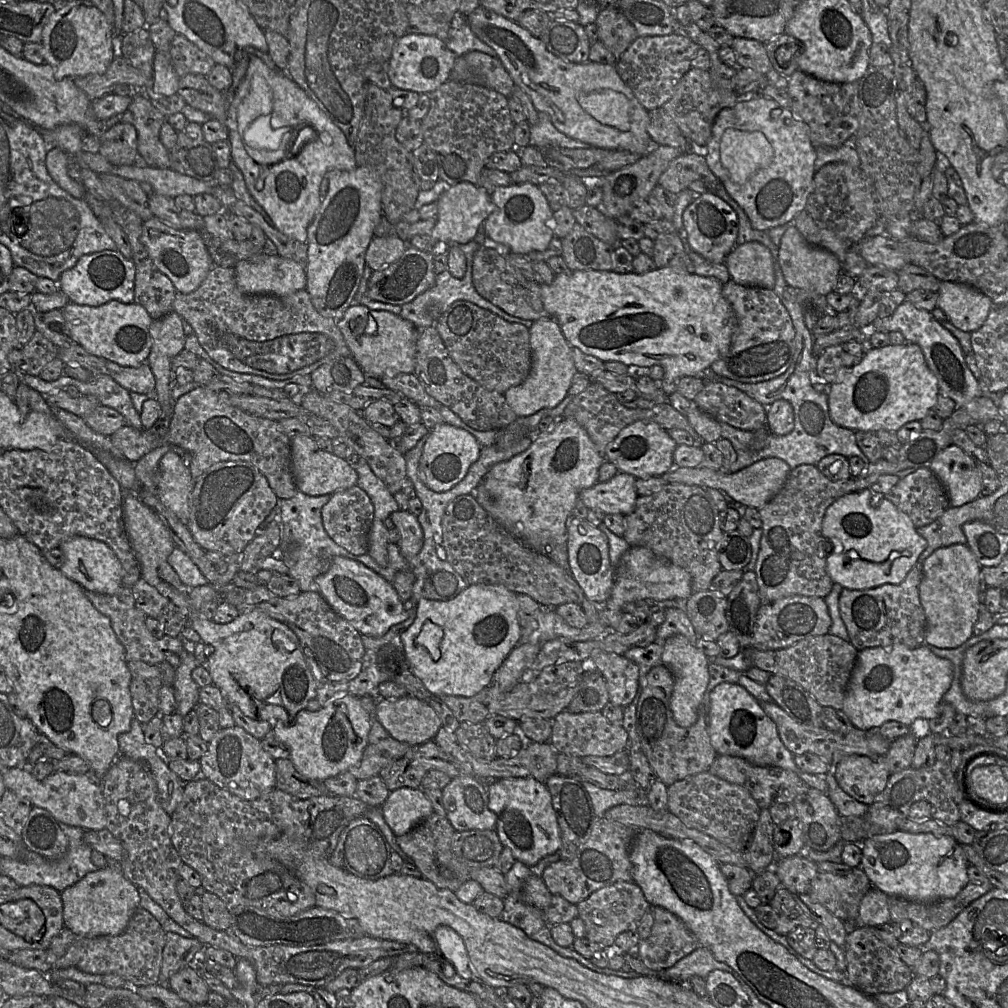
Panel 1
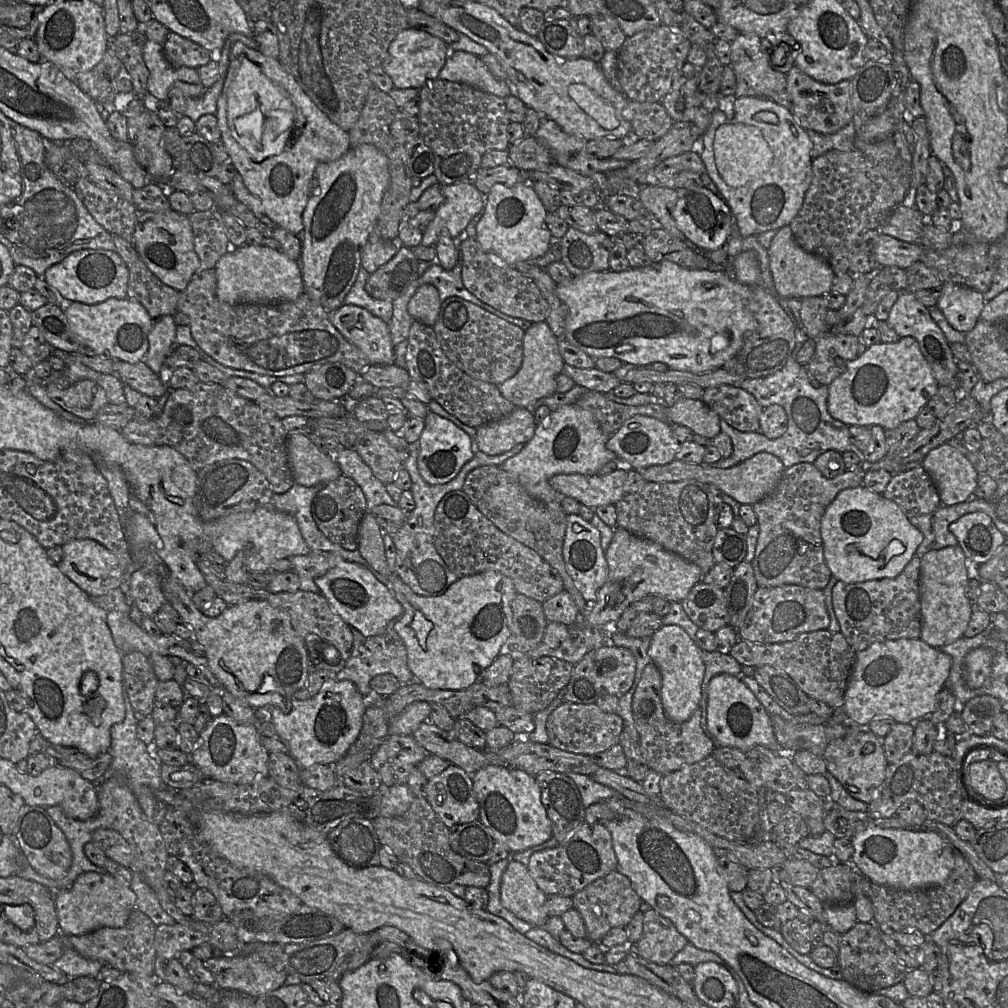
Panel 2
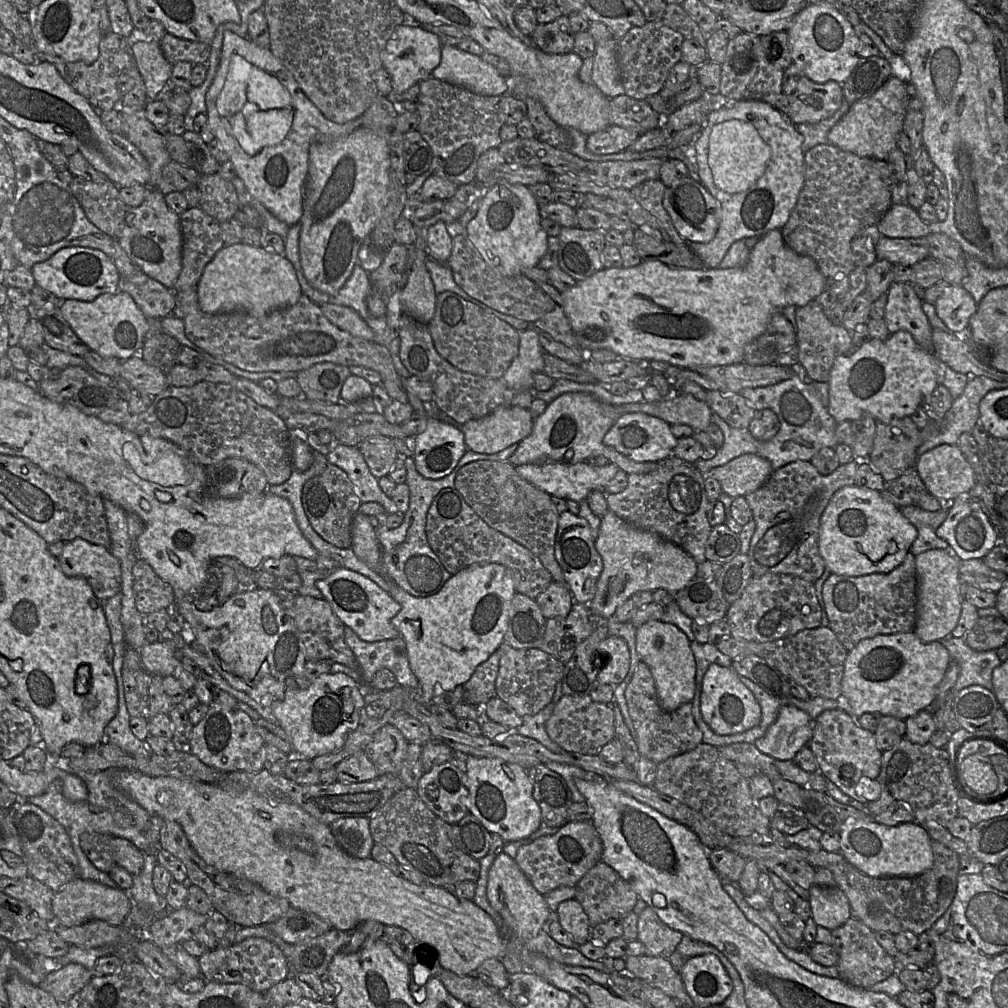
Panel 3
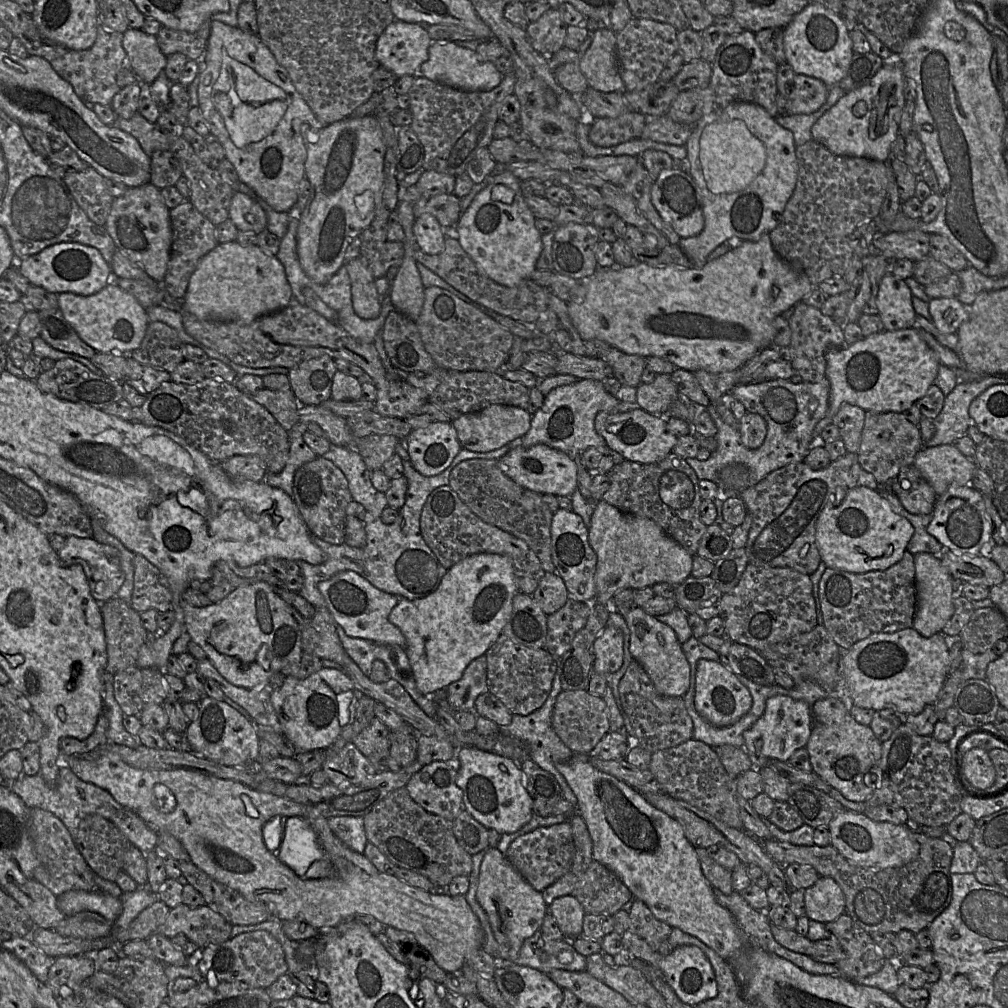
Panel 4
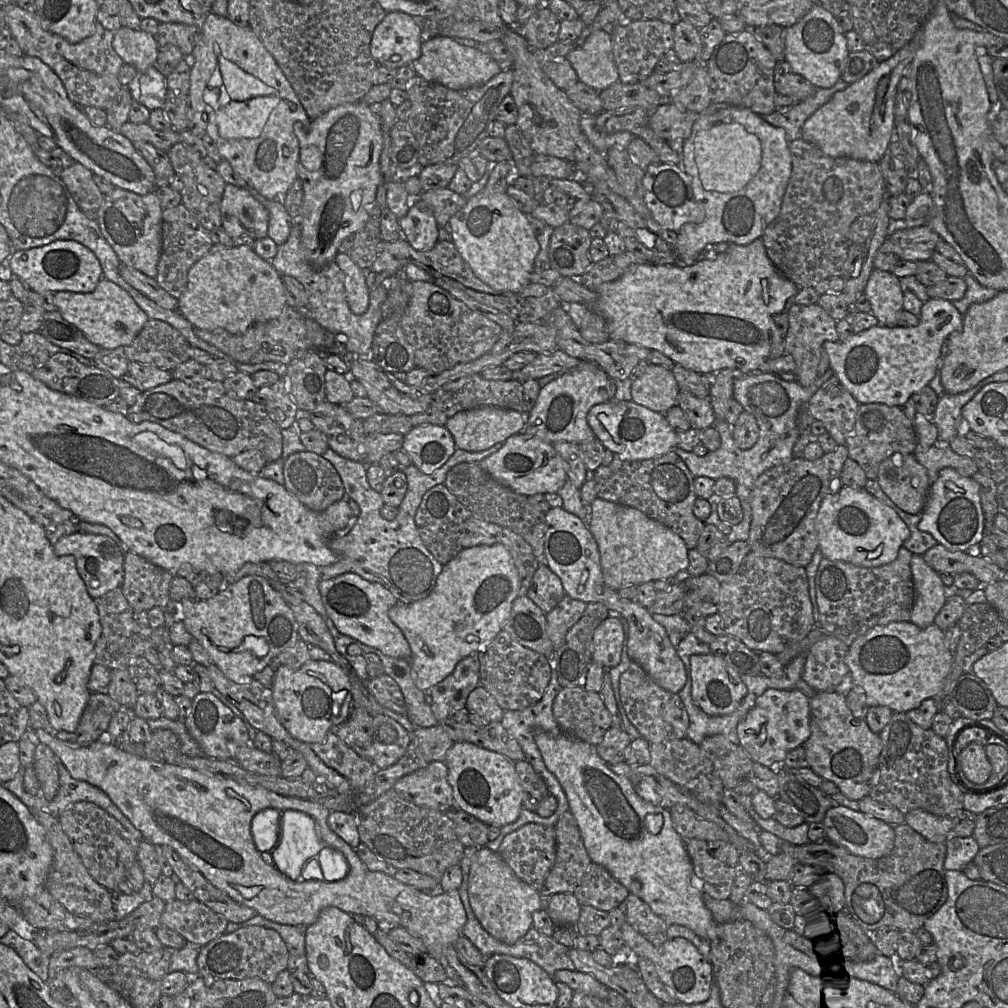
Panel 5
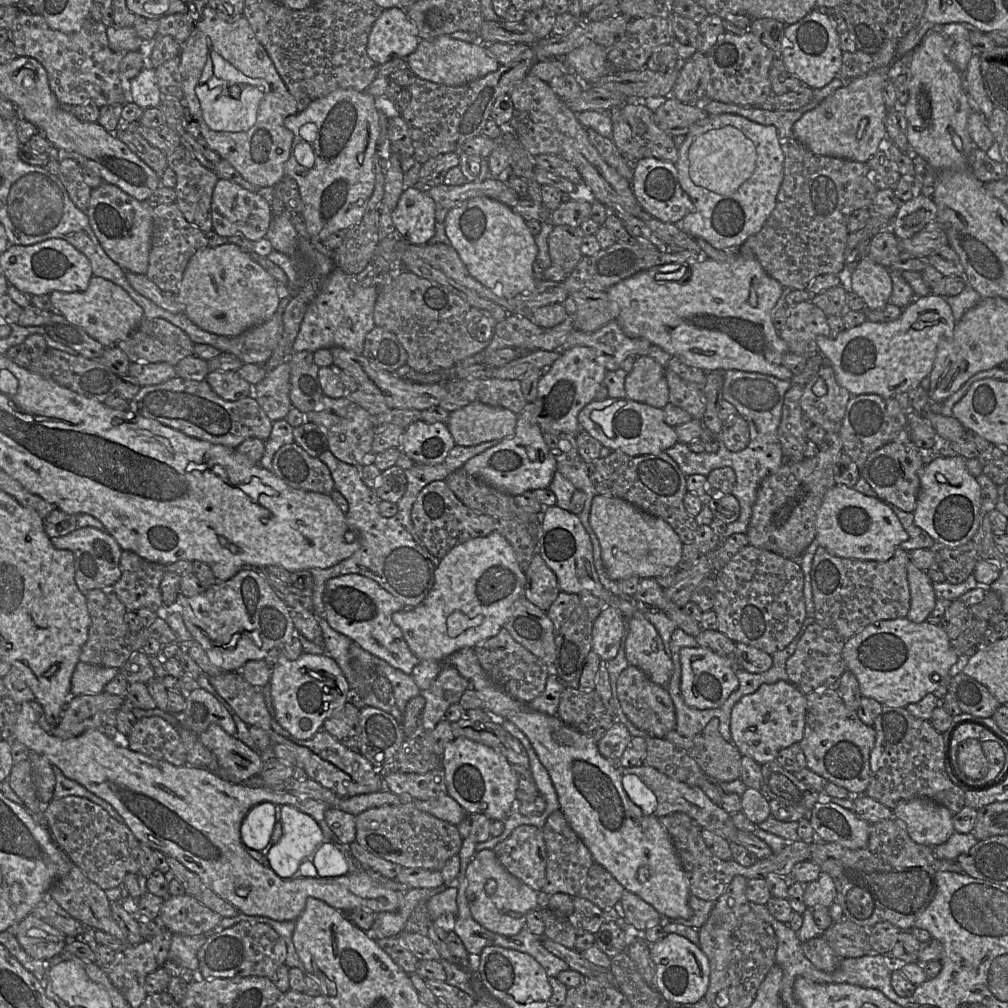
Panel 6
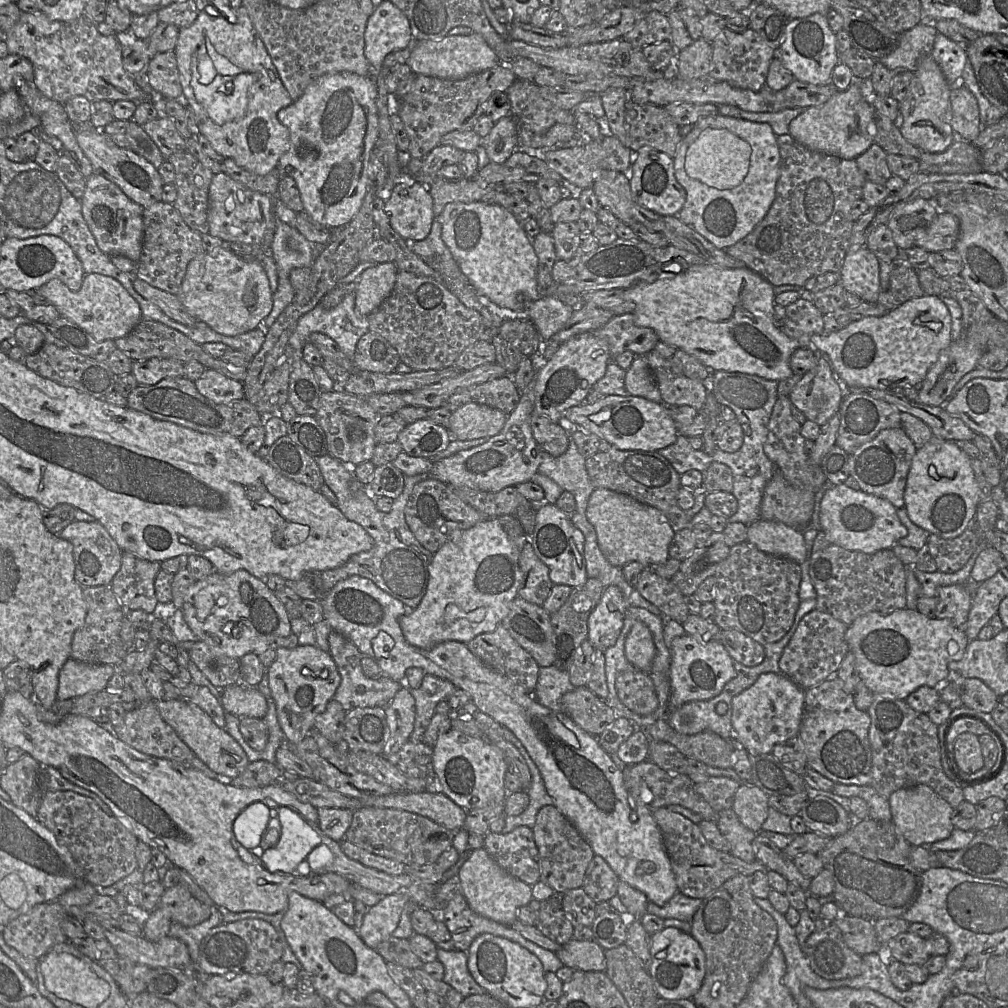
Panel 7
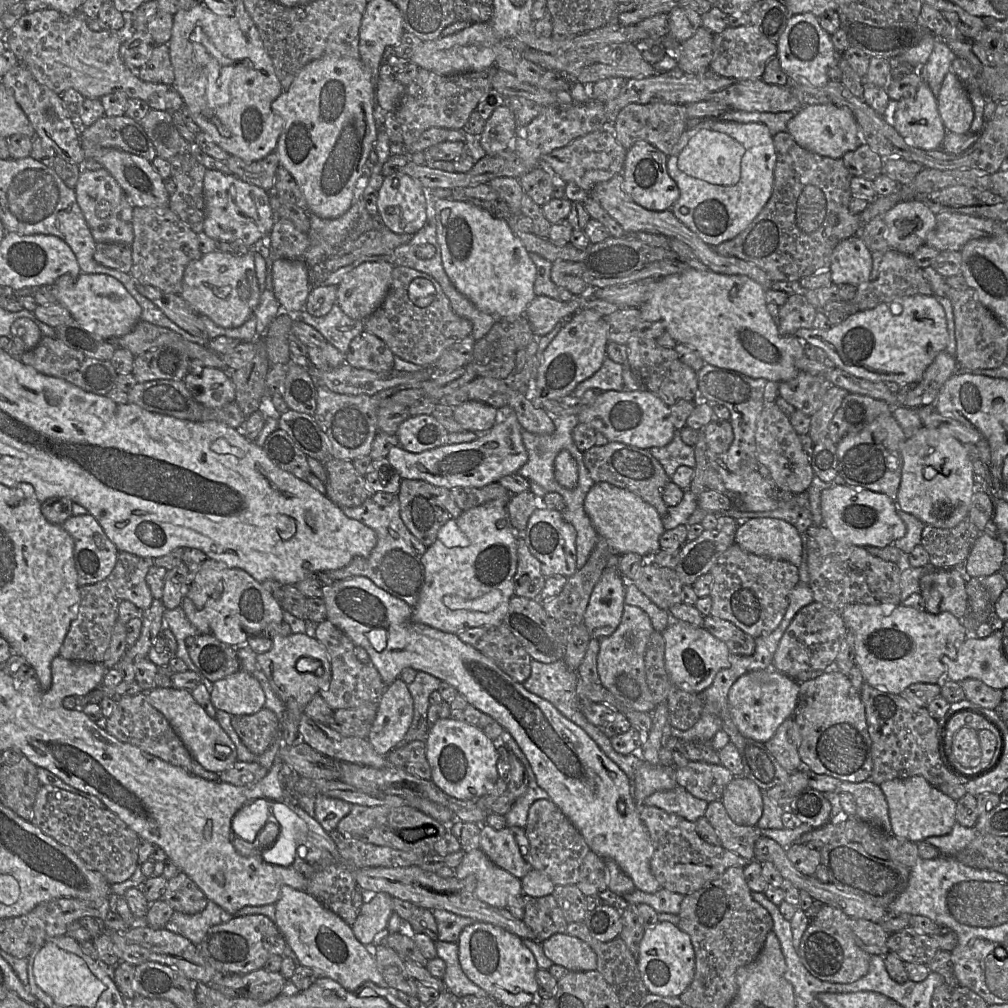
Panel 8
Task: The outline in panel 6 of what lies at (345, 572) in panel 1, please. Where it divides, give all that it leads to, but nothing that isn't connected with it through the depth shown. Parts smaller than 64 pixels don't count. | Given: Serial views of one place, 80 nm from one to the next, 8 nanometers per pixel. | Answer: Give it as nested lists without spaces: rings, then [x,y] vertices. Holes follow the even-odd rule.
[[[346,574],[328,580],[324,587],[323,602],[325,619],[335,631],[392,667],[406,674],[412,673],[419,660],[409,649],[401,629],[392,621],[392,615],[413,607],[406,607],[376,581],[359,574]]]

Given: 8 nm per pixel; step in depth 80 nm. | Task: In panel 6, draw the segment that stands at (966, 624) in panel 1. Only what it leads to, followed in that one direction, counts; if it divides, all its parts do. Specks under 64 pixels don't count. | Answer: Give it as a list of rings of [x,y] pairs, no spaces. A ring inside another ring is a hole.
[[[910,561],[907,564],[907,579],[911,597],[907,618],[915,623],[927,621],[937,599],[933,581],[926,571],[917,568]]]

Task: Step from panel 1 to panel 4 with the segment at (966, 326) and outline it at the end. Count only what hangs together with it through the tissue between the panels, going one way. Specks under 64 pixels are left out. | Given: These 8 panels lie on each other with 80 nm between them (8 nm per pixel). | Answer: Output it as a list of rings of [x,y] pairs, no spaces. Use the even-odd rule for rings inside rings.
[[[957,297],[934,298],[928,302],[932,323],[943,334],[957,332],[968,318],[969,309]]]

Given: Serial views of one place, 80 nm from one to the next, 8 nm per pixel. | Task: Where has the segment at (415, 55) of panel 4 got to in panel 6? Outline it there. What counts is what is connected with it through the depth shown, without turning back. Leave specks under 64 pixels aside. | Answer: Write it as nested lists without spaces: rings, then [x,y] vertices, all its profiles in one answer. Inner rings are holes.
[[[384,9],[369,33],[367,54],[377,65],[398,58],[407,59],[420,40],[416,24],[406,9]]]

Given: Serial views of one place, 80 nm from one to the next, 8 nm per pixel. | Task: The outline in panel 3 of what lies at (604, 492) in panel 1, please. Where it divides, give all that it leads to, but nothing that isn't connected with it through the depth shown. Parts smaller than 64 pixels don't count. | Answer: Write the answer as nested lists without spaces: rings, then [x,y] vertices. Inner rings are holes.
[[[546,461],[539,463],[530,463],[515,467],[517,473],[526,481],[549,493],[551,496],[557,496],[564,499],[581,502],[586,500],[590,492],[604,492],[608,483],[616,476],[620,470],[617,465],[609,463],[602,467],[596,467],[588,462],[578,462],[567,464],[556,461]]]

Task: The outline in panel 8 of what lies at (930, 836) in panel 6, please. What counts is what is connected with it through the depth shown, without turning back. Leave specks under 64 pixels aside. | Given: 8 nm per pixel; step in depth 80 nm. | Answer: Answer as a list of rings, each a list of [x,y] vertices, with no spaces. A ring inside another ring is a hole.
[[[922,776],[894,779],[882,782],[889,809],[891,834],[899,839],[917,843],[930,836],[943,836],[951,832],[956,821],[956,802]]]

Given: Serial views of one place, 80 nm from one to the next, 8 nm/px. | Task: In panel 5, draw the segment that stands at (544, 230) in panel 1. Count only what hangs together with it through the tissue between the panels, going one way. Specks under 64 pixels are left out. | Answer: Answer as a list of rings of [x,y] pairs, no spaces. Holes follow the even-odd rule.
[[[513,160],[495,163],[484,189],[451,217],[446,228],[461,257],[481,281],[496,290],[518,292],[530,282],[540,244],[529,216],[515,207],[507,194],[512,175]]]

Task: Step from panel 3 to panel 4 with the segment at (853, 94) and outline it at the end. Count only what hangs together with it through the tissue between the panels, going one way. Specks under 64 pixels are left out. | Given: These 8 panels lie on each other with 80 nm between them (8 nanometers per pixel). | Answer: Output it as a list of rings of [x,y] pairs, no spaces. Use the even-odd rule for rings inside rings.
[[[873,52],[854,53],[846,76],[837,85],[845,92],[858,89],[868,84],[883,66],[883,59]]]

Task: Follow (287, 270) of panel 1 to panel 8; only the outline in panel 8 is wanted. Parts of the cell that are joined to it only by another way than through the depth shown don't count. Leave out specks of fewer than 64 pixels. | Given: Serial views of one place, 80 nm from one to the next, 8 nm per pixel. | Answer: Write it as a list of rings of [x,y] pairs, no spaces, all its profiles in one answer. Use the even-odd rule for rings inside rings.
[[[216,250],[193,260],[186,267],[180,291],[180,296],[196,312],[208,316],[223,328],[235,328],[245,323],[258,305],[260,294],[251,250],[244,256]]]

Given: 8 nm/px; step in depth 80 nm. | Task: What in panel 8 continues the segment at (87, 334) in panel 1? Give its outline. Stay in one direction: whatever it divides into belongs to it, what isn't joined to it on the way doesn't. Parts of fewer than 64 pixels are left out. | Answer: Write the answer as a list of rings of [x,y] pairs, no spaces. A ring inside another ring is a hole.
[[[81,273],[78,278],[74,279],[68,274],[64,274],[56,279],[56,281],[52,285],[44,285],[44,286],[52,286],[53,294],[55,295],[57,302],[64,306],[71,314],[71,317],[74,318],[79,324],[85,327],[89,332],[92,332],[102,338],[120,338],[129,333],[134,326],[141,320],[142,308],[138,304],[138,302],[131,296],[131,294],[126,290],[124,285],[115,279],[112,276],[105,274],[89,274],[89,273]]]

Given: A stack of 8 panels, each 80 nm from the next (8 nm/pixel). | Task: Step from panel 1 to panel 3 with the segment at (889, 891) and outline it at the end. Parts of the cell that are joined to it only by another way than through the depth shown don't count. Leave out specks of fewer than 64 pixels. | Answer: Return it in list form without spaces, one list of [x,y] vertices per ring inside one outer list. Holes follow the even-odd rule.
[[[847,818],[839,831],[840,853],[855,868],[871,877],[916,876],[934,862],[932,839],[916,822],[886,826],[875,821]]]

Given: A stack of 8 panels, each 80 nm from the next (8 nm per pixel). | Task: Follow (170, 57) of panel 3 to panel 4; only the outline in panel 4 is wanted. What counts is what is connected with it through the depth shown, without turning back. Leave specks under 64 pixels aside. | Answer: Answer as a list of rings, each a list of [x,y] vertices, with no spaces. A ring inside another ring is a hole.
[[[211,20],[205,21],[201,28],[194,33],[162,26],[156,36],[157,42],[166,57],[174,53],[182,53],[187,59],[198,63],[198,58],[207,48],[210,28]]]

